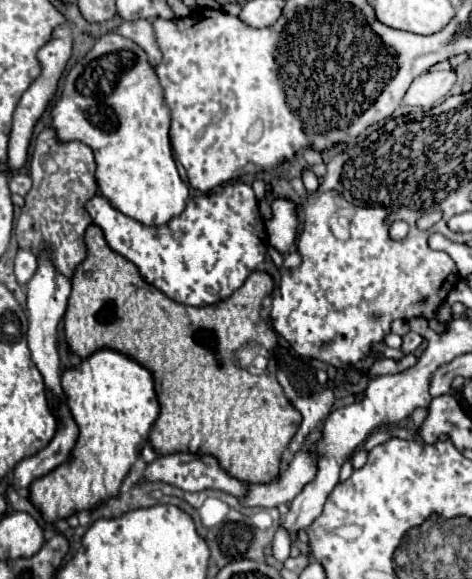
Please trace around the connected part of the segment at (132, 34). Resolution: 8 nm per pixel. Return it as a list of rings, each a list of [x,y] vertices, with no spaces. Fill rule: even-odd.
[[[138,19],[138,21],[122,21],[118,25],[118,33],[124,37],[130,37],[132,41],[136,41],[140,47],[144,47],[144,51],[148,53],[148,59],[152,65],[158,65],[162,61],[162,53],[156,45],[154,39],[154,31],[152,31],[152,23],[148,19]]]

